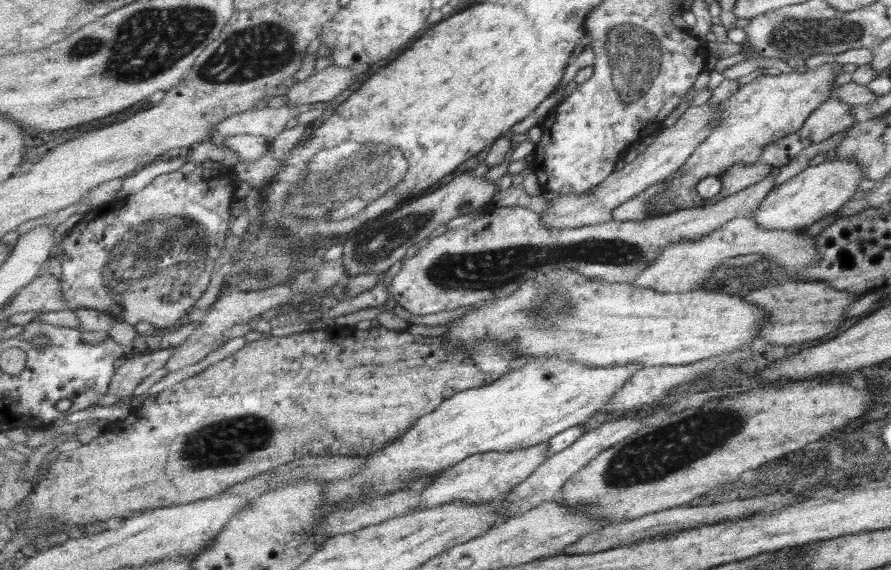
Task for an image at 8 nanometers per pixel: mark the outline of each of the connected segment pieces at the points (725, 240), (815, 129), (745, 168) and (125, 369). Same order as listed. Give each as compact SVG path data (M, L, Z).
M739 216L697 240L671 244L661 252L650 268L641 272L641 276L637 276L637 280L633 280L631 283L653 288L659 292L686 293L701 286L701 283L705 283L710 270L724 260L739 256L739 254L753 254L754 252L761 255L762 258L771 259L772 262L779 264L791 273L799 273L803 268L810 266L810 262L817 260L813 242L813 238L805 234L804 229L763 230L755 224L751 217Z
M827 98L815 107L803 121L801 129L796 133L801 146L818 144L831 136L848 130L855 123L851 113L851 105L839 99Z
M762 163L734 165L731 169L725 170L723 175L719 176L720 192L711 199L705 200L701 206L711 205L737 192L744 191L745 188L751 187L758 180L767 177L771 169L767 164Z
M175 348L158 349L156 351L139 352L139 356L127 358L127 360L116 369L112 386L110 388L116 396L129 399L135 394L137 386L151 376L155 370L166 366Z

